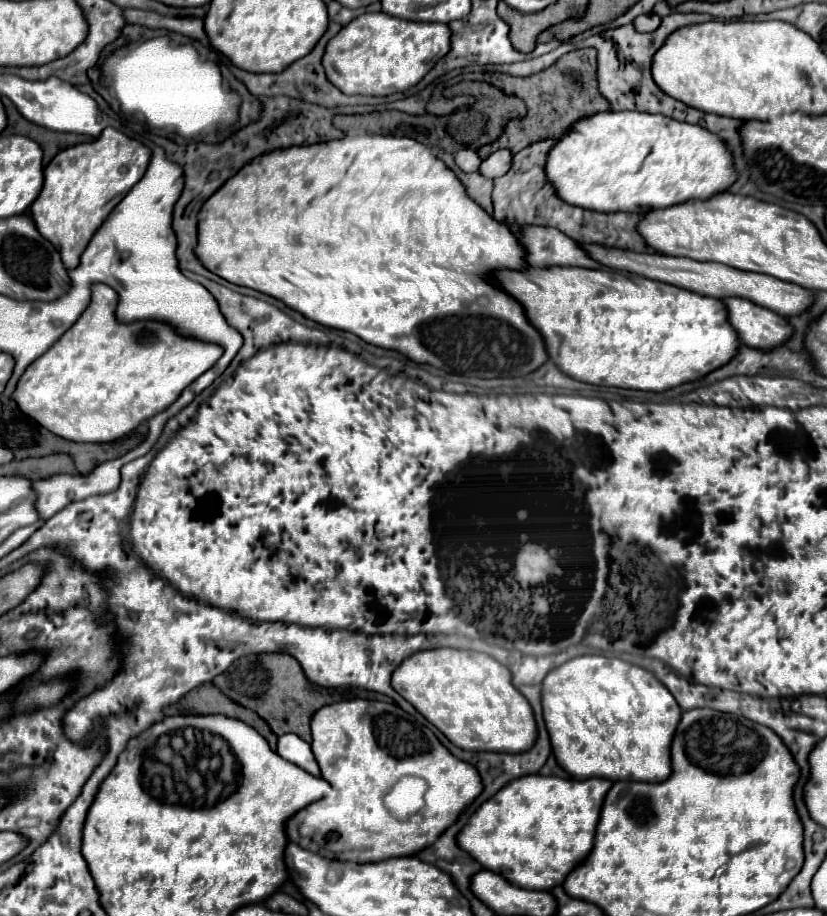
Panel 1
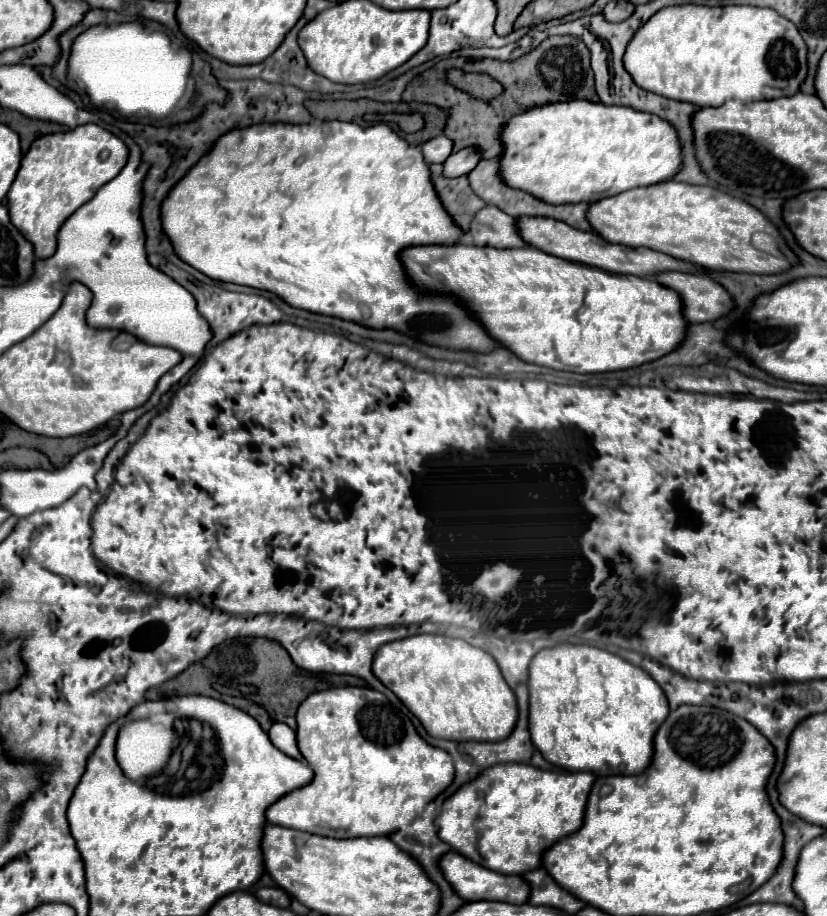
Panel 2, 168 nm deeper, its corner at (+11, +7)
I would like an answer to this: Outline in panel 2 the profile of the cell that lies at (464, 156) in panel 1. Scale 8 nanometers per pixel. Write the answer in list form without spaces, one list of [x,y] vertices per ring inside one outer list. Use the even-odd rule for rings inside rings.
[[[438,134],[422,144],[422,154],[426,164],[442,164],[452,154],[452,140],[444,134]]]

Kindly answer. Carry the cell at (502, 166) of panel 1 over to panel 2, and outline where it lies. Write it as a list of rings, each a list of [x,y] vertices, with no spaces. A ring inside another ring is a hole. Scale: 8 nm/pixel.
[[[464,148],[460,152],[454,152],[446,158],[446,162],[442,164],[444,166],[444,176],[446,178],[458,178],[458,176],[464,176],[468,174],[476,164],[480,162],[480,156],[474,148]]]

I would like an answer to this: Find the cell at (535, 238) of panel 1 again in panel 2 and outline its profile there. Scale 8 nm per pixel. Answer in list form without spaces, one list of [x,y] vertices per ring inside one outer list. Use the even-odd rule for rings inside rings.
[[[484,206],[482,210],[476,212],[470,224],[470,236],[472,242],[476,242],[478,246],[494,246],[494,248],[528,246],[516,230],[516,220],[506,212],[500,212],[500,208],[492,206]]]

